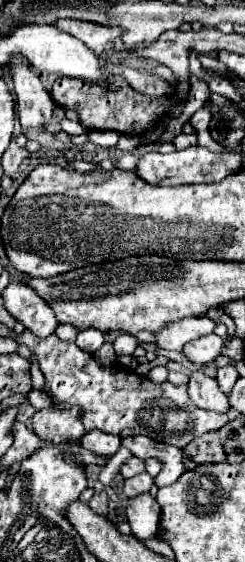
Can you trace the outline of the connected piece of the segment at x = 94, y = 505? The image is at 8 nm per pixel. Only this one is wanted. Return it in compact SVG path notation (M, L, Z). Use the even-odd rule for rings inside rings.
M101 491L101 493L95 493L93 495L93 499L91 499L91 503L89 503L89 507L95 511L95 513L99 513L99 515L107 515L107 493L105 491Z

